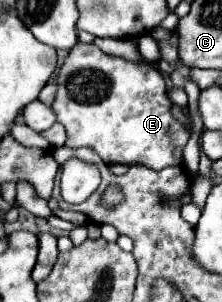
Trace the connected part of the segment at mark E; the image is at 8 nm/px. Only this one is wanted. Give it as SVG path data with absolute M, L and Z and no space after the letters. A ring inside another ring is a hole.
M78 42L64 58L56 76L58 92L52 104L58 122L66 128L68 148L92 148L106 164L142 164L152 170L164 170L168 166L182 164L182 152L190 140L186 124L178 122L172 114L172 102L166 92L166 82L160 70L152 64L130 64L124 58L108 56L94 44Z

